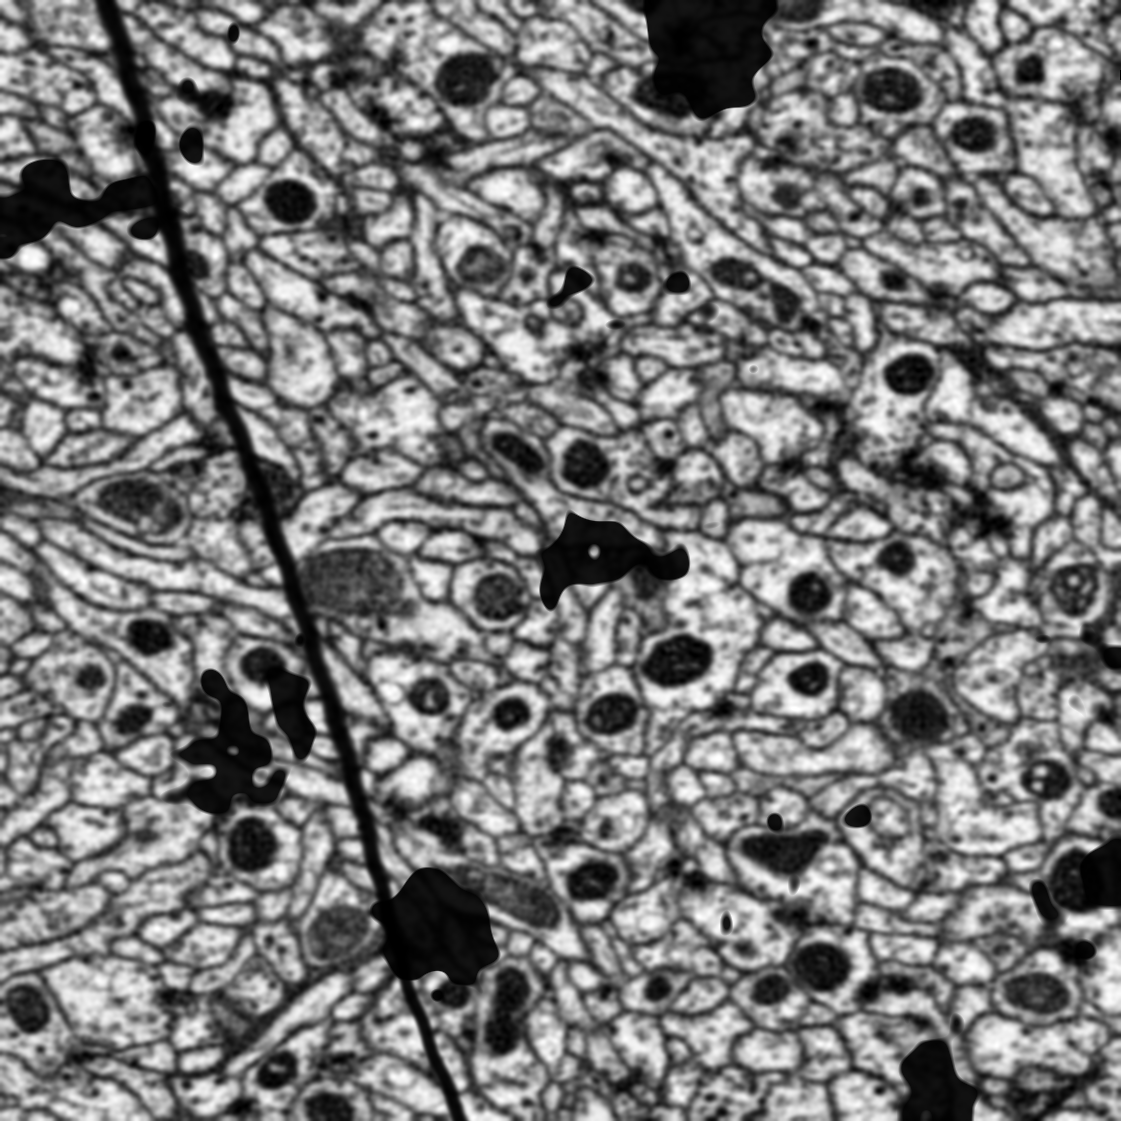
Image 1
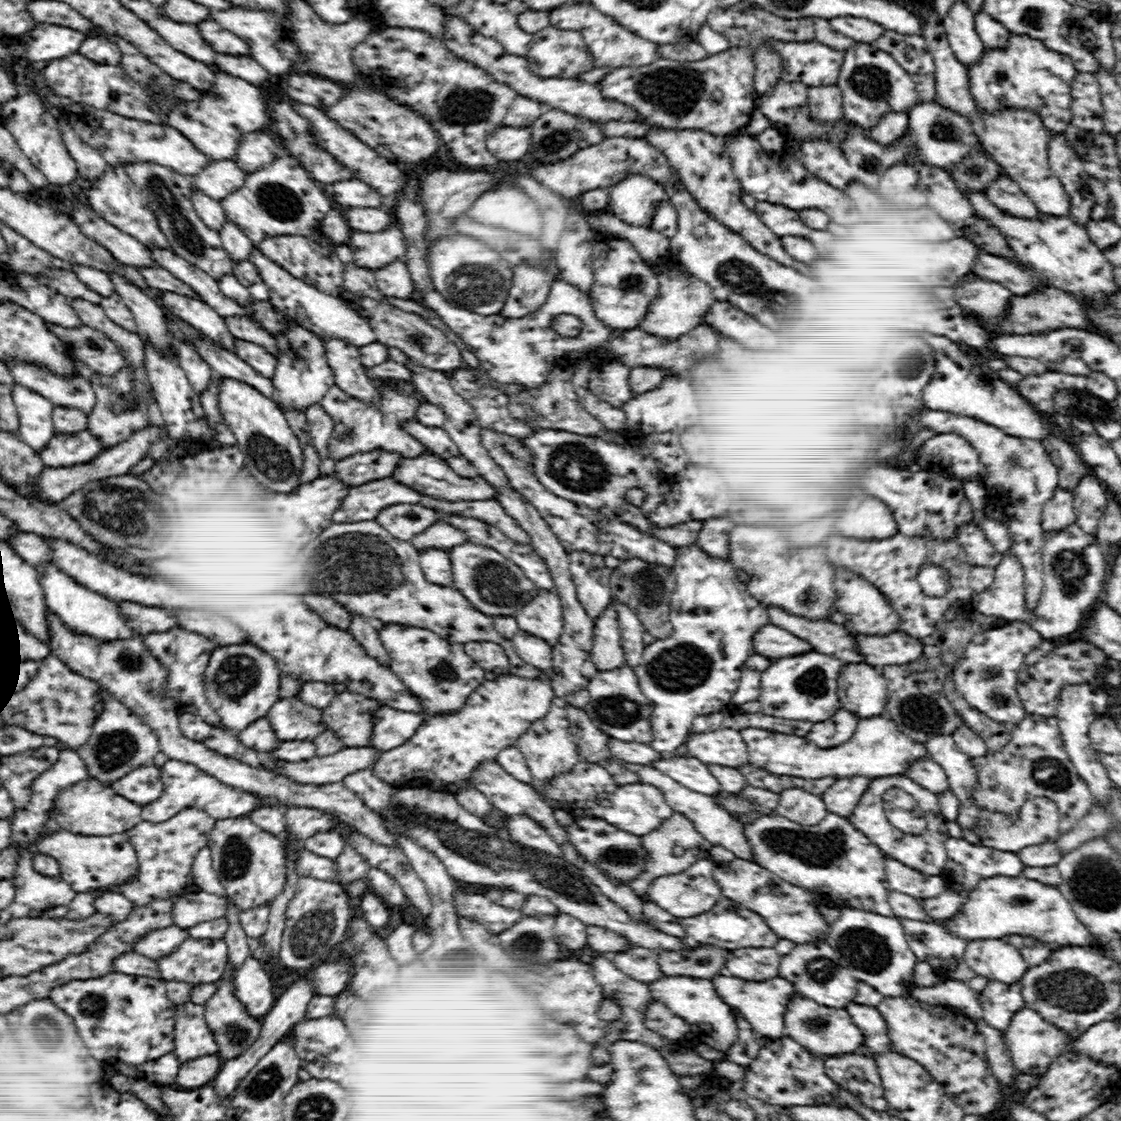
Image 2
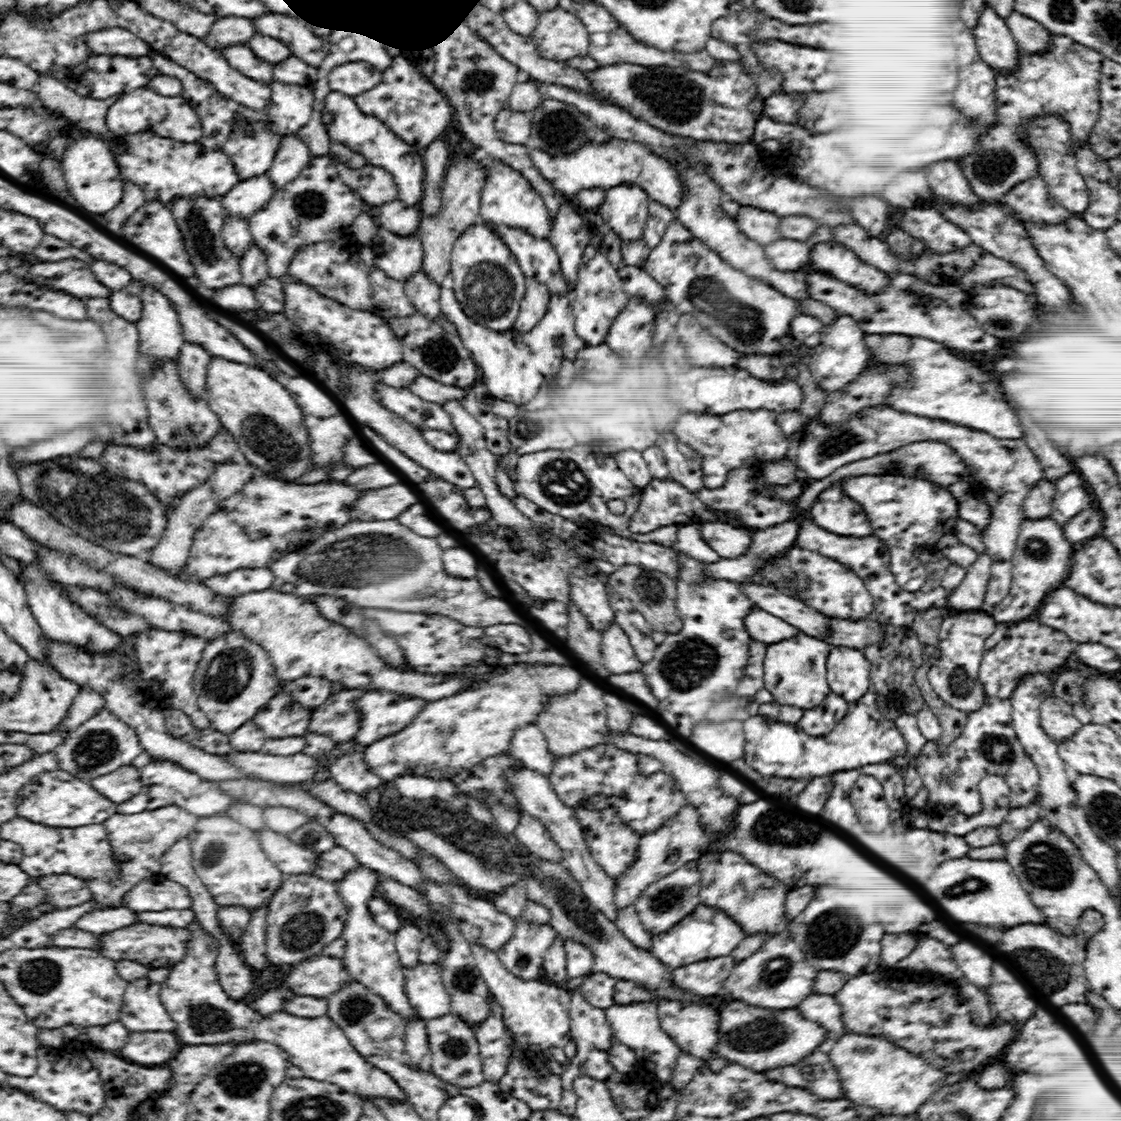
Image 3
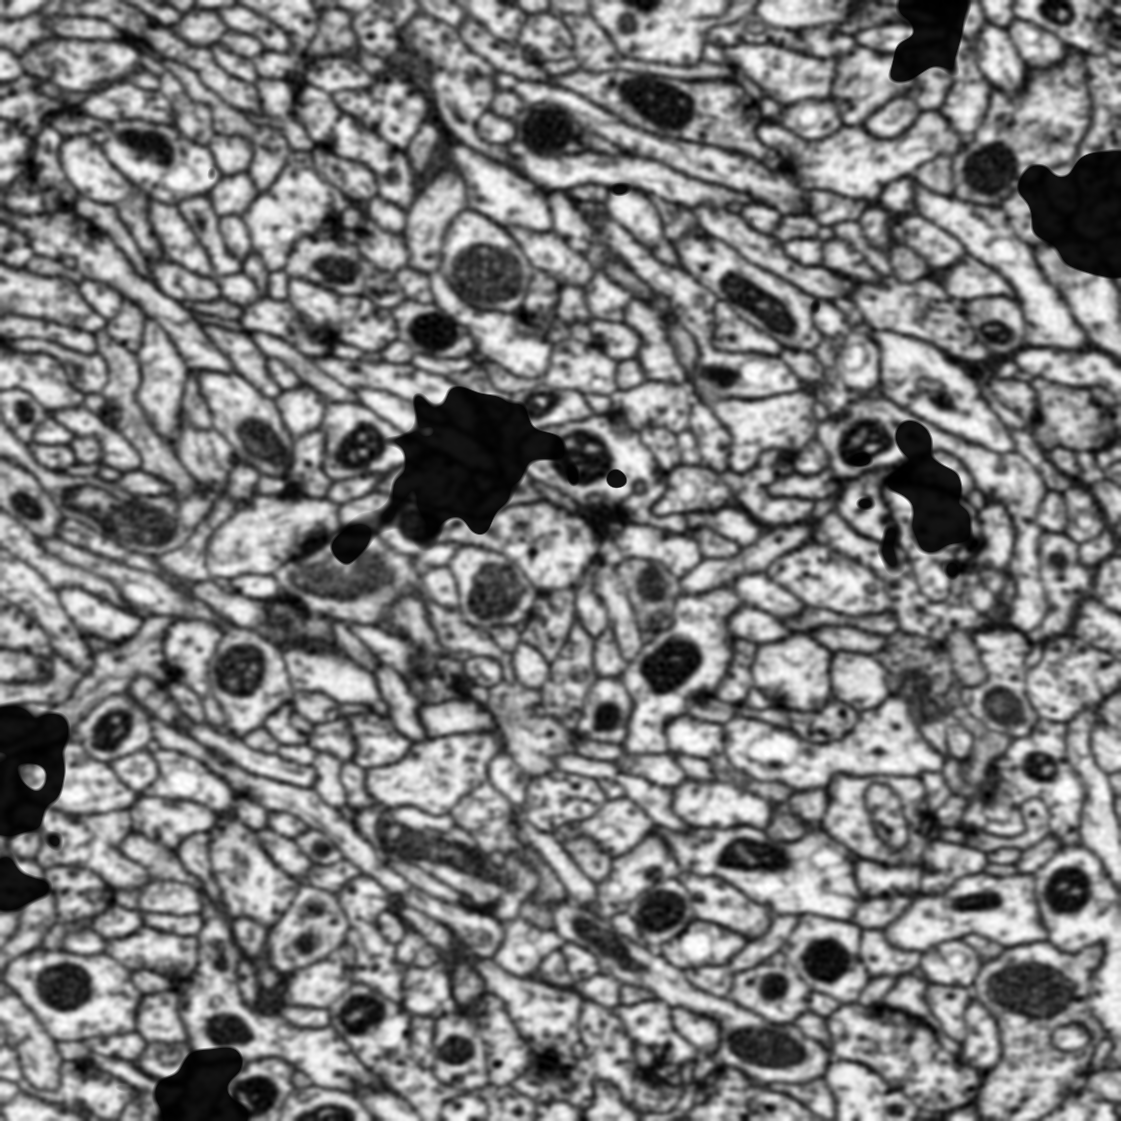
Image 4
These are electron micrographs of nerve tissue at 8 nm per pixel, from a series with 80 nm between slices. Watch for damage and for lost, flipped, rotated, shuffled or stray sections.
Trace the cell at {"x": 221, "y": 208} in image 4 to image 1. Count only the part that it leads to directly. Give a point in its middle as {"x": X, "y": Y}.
{"x": 244, "y": 181}

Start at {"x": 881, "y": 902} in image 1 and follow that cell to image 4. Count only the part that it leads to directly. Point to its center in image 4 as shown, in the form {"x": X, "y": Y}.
{"x": 878, "y": 881}

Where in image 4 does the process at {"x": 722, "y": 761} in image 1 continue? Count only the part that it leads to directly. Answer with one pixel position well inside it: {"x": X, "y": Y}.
{"x": 689, "y": 738}

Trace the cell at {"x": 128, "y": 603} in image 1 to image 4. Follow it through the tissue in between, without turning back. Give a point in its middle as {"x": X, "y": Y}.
{"x": 93, "y": 616}

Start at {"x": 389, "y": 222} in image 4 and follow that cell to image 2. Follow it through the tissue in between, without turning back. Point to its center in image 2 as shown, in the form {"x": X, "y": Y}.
{"x": 374, "y": 221}

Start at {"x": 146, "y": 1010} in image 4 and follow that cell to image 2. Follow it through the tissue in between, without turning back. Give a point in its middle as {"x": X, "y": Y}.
{"x": 191, "y": 1038}

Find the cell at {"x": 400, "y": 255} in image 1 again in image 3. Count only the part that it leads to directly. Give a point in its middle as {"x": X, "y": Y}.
{"x": 426, "y": 297}

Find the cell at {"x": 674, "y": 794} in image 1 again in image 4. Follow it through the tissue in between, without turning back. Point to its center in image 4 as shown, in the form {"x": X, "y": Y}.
{"x": 661, "y": 769}

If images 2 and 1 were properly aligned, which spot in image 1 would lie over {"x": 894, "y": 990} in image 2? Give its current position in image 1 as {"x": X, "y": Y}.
{"x": 846, "y": 1004}

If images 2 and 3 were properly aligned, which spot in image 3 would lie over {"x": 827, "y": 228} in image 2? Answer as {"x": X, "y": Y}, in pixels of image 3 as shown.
{"x": 820, "y": 234}

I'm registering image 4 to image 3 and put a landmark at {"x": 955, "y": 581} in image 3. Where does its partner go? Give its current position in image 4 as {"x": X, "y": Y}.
{"x": 986, "y": 597}

